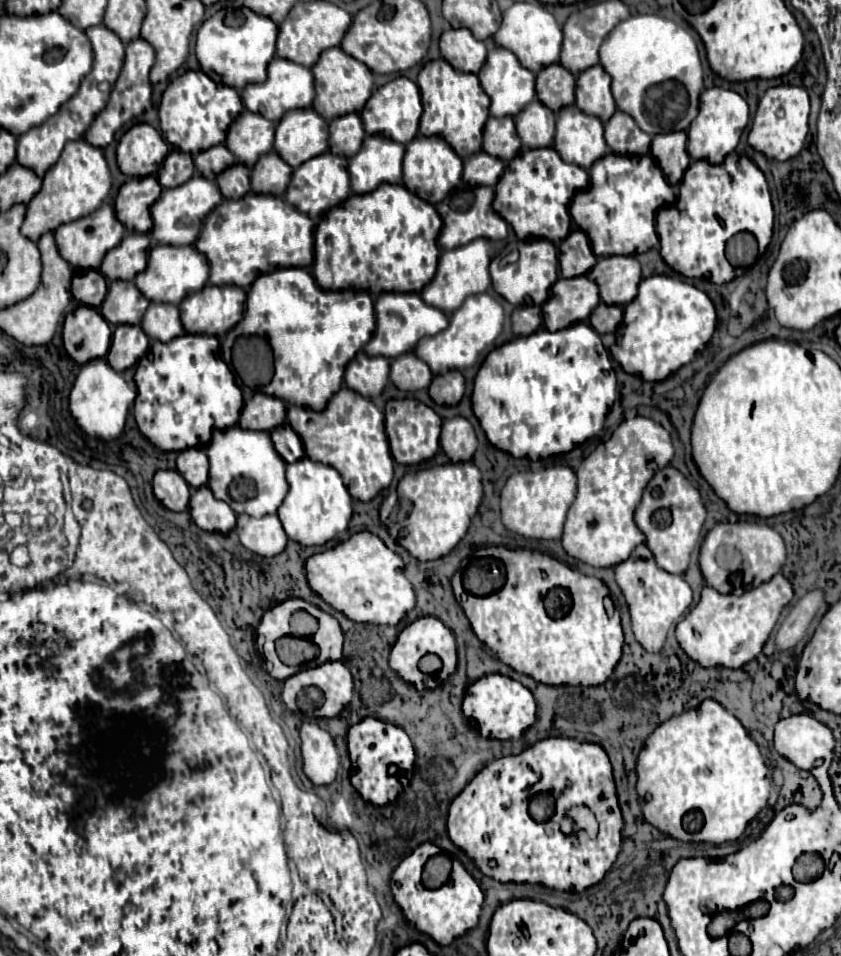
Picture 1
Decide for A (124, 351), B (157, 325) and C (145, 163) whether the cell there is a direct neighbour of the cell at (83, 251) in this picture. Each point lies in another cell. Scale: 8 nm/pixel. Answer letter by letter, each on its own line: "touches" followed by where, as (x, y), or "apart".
A: apart
B: apart
C: apart

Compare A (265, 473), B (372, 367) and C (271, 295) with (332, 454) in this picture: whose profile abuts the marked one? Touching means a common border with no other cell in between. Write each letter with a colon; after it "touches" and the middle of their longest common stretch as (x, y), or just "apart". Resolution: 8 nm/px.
A: apart
B: touches (357, 392)
C: touches (314, 409)

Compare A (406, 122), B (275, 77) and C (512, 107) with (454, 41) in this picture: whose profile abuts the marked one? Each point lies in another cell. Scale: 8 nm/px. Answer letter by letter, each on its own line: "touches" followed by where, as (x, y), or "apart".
A: apart
B: apart
C: touches (485, 60)

